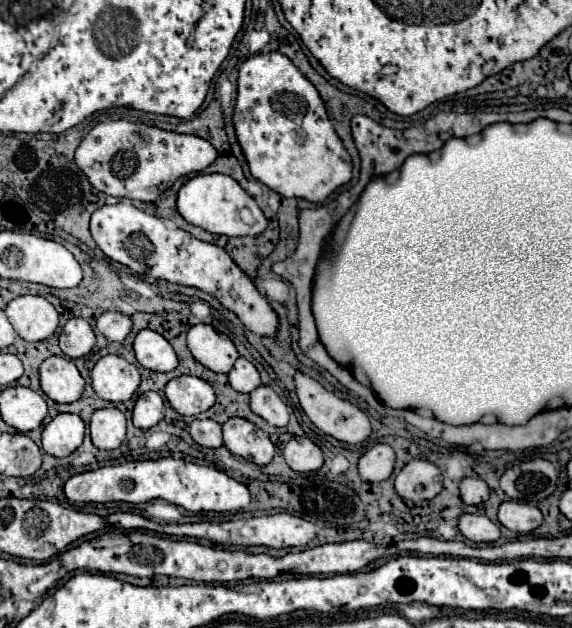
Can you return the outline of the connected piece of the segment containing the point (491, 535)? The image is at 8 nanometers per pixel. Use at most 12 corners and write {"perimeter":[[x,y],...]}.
{"perimeter":[[463,514],[459,532],[471,542],[495,542],[499,528],[479,514]]}

